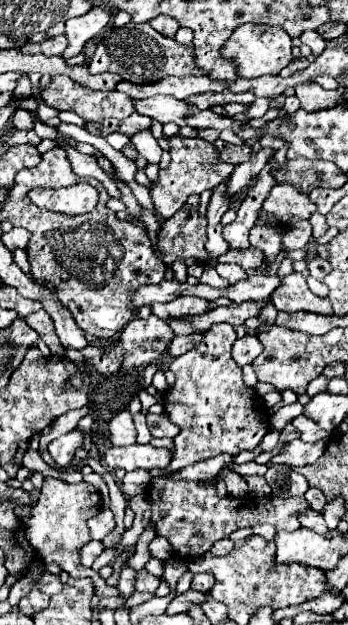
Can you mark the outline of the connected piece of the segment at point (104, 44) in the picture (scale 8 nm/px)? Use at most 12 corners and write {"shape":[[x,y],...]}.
{"shape":[[149,23],[111,27],[89,73],[133,83],[203,75],[193,45]]}

